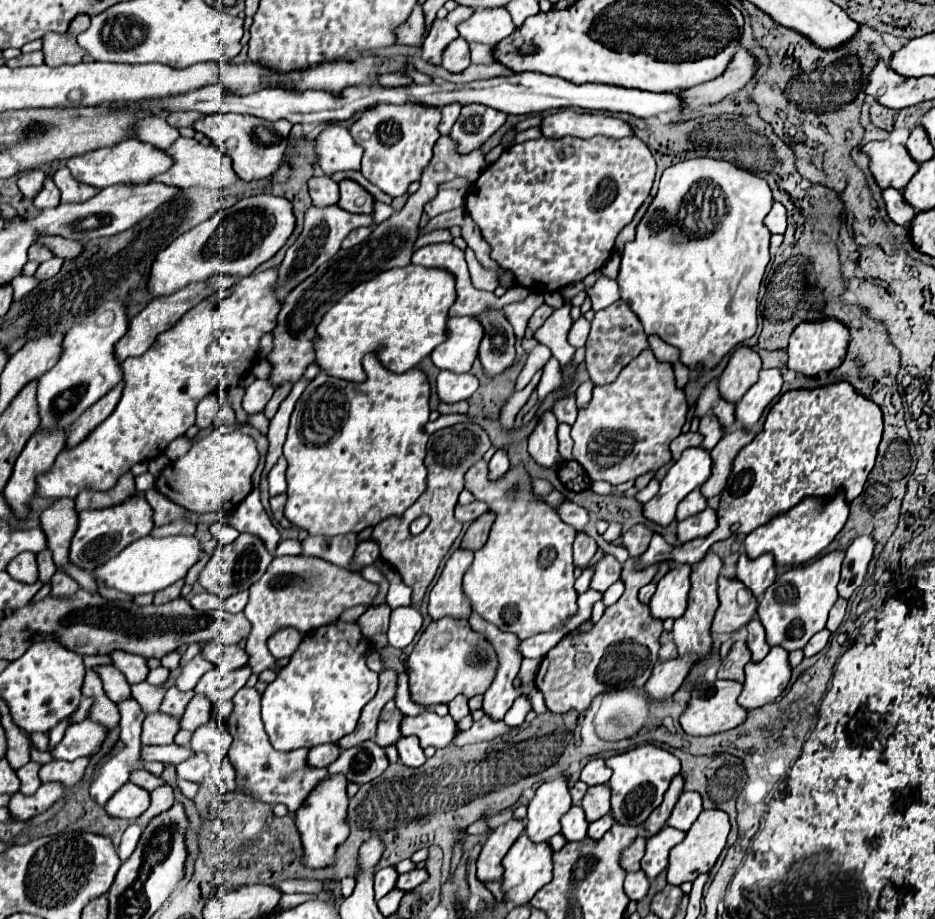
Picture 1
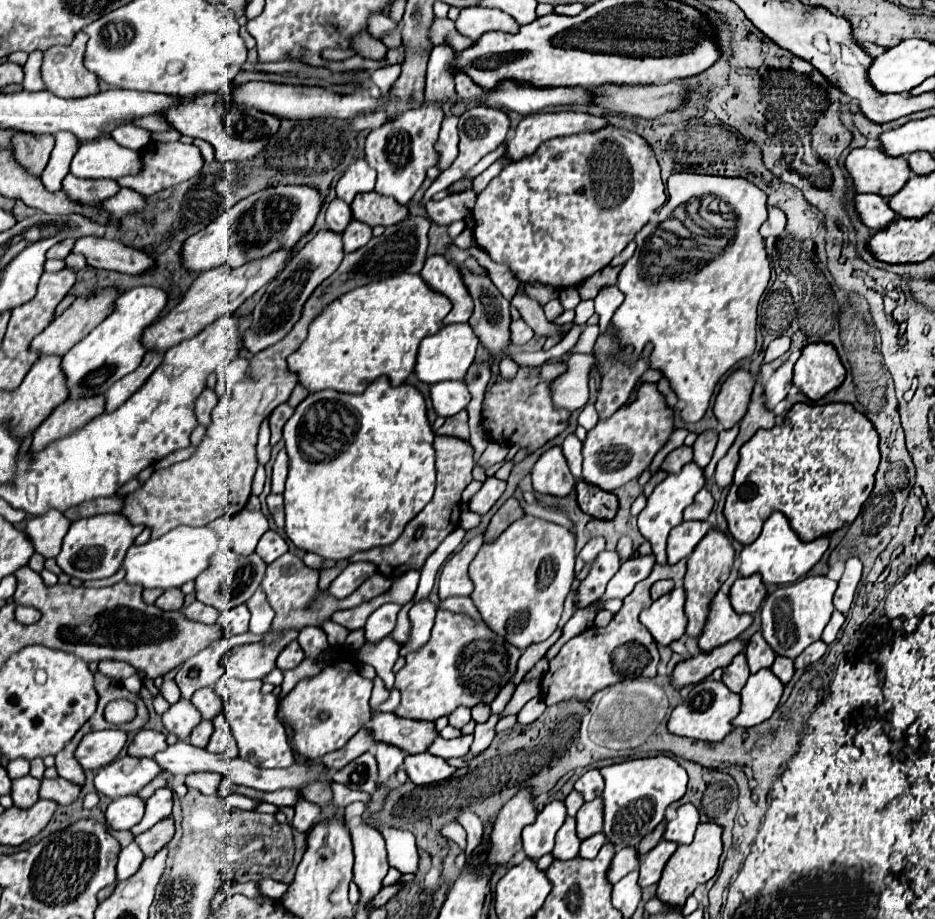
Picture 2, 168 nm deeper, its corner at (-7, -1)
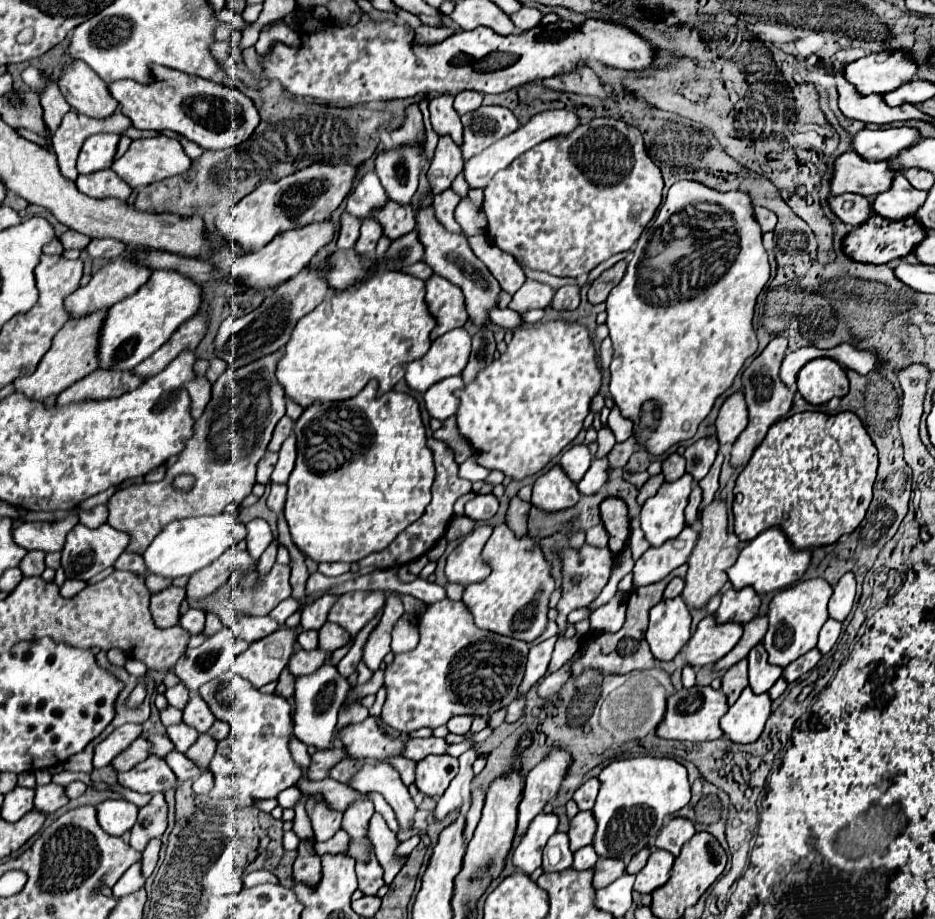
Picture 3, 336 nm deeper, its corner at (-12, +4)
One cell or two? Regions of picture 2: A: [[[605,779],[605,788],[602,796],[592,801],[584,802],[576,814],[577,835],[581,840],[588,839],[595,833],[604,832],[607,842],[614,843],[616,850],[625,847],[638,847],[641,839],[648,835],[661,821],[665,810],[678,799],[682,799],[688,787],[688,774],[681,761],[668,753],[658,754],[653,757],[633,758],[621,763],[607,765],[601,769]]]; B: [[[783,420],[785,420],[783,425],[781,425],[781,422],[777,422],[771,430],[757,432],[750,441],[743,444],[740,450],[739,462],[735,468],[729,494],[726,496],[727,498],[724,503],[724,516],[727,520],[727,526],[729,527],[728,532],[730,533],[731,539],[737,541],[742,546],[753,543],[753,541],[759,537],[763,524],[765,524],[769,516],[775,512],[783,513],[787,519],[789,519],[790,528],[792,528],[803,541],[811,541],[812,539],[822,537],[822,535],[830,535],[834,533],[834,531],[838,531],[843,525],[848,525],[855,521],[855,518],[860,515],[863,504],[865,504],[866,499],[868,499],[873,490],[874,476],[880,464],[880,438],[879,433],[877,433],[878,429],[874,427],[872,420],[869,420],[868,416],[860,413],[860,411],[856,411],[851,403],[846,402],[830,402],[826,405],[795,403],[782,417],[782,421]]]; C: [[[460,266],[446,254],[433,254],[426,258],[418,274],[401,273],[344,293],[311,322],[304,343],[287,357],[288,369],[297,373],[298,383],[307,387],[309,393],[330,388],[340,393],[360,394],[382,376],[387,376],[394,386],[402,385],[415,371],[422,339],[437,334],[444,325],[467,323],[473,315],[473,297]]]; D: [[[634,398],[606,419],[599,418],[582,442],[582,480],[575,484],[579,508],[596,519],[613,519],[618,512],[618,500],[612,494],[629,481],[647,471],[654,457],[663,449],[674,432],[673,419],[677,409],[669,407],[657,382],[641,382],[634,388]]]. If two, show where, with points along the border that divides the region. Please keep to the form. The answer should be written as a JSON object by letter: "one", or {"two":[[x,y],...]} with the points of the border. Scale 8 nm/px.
{"A":{"two":[[602,796],[603,814],[602,831]]},"B":"one","C":{"two":[[417,274],[431,287],[442,293],[451,303],[449,312],[442,319],[443,325]]},"D":{"two":[[582,480],[596,484],[611,493]]}}

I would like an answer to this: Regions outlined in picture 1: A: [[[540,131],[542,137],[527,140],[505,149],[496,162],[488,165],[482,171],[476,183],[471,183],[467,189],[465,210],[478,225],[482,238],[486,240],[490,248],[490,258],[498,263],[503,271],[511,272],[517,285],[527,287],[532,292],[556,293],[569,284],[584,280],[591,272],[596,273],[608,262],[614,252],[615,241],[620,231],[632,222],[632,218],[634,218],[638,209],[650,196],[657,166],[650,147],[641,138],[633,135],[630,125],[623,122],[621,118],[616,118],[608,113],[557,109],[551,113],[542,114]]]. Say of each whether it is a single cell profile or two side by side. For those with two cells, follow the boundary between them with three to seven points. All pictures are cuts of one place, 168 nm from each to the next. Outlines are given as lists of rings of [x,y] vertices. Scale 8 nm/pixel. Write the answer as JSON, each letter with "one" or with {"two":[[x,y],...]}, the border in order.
{"A":{"two":[[632,135],[619,138],[600,134],[589,138],[573,135],[542,137]]}}

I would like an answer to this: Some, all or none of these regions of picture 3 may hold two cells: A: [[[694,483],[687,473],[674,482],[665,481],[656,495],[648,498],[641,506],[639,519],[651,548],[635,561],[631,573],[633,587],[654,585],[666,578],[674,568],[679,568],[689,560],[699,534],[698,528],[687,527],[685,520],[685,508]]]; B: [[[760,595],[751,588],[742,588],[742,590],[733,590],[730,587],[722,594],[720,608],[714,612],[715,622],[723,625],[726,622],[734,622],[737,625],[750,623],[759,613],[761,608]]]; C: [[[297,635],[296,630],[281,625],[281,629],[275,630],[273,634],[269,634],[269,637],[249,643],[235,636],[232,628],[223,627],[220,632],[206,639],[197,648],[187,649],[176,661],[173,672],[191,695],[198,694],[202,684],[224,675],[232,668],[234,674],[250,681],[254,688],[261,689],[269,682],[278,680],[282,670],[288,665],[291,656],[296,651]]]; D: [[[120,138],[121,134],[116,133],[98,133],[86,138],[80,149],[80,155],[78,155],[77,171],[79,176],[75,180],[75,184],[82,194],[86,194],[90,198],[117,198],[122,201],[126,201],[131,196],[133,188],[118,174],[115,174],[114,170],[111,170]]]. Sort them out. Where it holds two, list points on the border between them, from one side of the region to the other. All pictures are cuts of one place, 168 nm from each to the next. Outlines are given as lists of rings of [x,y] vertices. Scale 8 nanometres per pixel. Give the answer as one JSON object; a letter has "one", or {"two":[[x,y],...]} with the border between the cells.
{"A":{"two":[[686,527],[676,537],[666,540],[661,545],[651,547]]},"B":"one","C":{"two":[[250,643],[233,661],[233,667]]},"D":{"two":[[110,168],[107,167],[79,175]]}}

